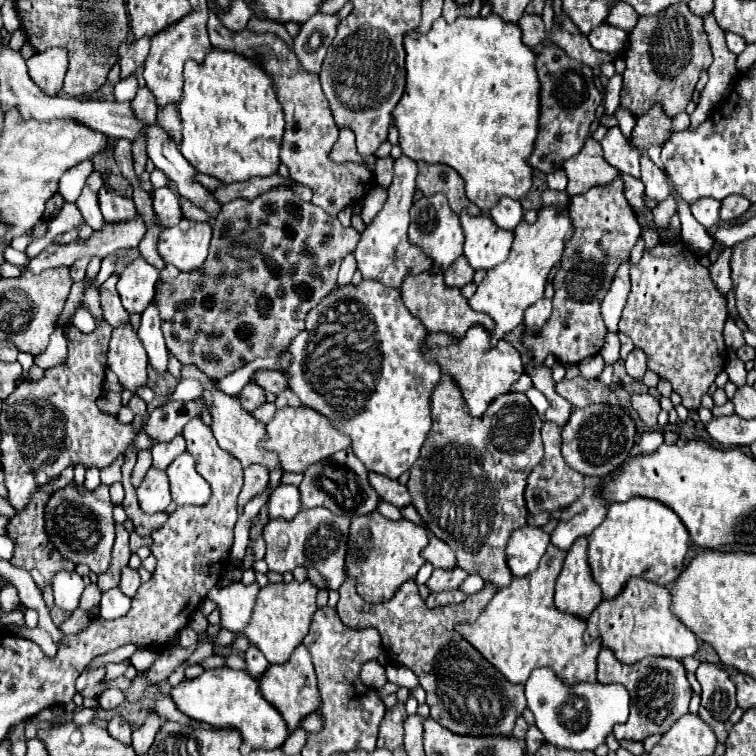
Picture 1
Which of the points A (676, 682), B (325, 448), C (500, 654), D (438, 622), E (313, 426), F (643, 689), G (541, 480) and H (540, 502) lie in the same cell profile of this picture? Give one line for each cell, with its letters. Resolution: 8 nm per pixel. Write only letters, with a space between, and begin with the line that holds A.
A F
B E
C
D
G H

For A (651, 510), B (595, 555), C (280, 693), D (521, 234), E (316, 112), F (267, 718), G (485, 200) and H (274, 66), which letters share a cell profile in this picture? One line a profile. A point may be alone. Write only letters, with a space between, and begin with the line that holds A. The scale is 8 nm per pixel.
A B
C
D
E H
F
G

